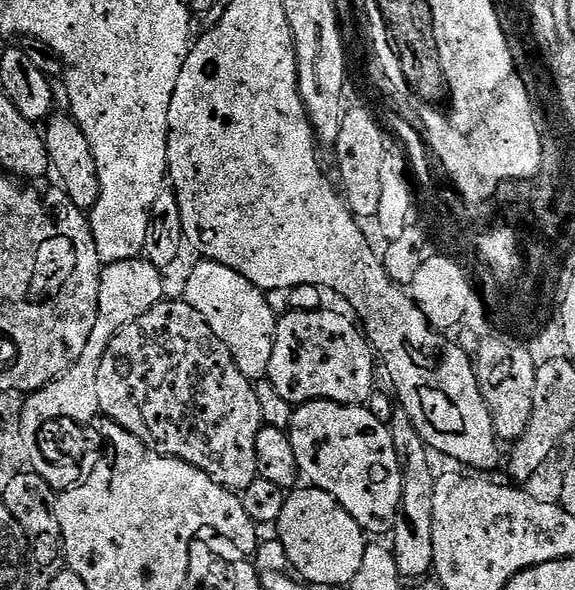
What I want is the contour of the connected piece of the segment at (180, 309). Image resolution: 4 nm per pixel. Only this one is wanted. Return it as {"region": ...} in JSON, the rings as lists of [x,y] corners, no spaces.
{"region":[[[160,301],[118,331],[102,356],[97,386],[100,414],[116,422],[112,424],[135,436],[149,450],[180,458],[233,492],[243,492],[257,478],[256,437],[262,421],[260,398],[252,387],[255,385],[242,376],[226,344],[214,336],[210,324],[188,302]]]}

